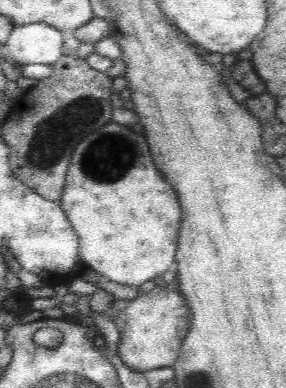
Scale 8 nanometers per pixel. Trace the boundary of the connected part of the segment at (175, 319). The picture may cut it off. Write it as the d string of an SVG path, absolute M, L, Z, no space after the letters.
M169 283L165 287L156 285L151 293L139 295L133 301L115 301L107 311L106 319L119 328L121 361L133 371L147 372L175 363L189 331L190 311L177 283Z

